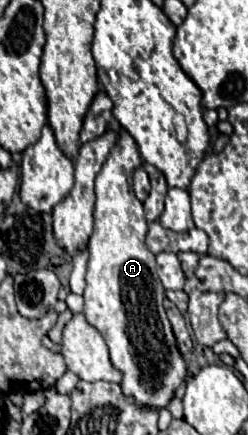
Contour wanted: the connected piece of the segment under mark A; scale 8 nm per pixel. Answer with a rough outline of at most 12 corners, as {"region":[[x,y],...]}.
{"region":[[121,130],[95,180],[87,322],[121,390],[161,410],[187,378]]}

